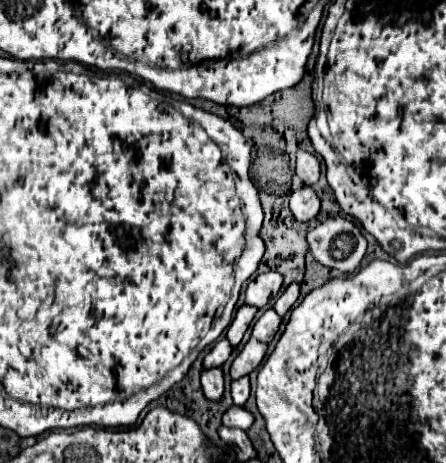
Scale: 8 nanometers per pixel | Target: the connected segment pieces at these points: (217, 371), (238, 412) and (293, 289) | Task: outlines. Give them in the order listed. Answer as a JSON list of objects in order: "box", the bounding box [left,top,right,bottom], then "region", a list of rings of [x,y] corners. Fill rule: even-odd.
[{"box":[202,368,224,400],"region":[[[210,368],[202,372],[202,388],[206,398],[220,400],[224,394],[224,372],[222,368]]]},{"box":[224,406,254,430],"region":[[[232,406],[226,414],[224,414],[224,426],[228,428],[240,428],[240,430],[248,430],[254,424],[254,414],[248,412],[242,406]]]},{"box":[274,284,300,316],"region":[[[290,284],[290,286],[286,288],[286,292],[276,300],[274,310],[276,310],[280,316],[284,316],[284,314],[296,304],[298,296],[300,296],[300,286],[298,286],[298,284]]]}]

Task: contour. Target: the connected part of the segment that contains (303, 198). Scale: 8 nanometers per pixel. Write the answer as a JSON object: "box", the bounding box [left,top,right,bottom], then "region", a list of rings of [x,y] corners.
{"box":[290,186,320,222],"region":[[[304,186],[290,194],[290,210],[298,222],[308,222],[320,212],[320,200],[310,186]]]}

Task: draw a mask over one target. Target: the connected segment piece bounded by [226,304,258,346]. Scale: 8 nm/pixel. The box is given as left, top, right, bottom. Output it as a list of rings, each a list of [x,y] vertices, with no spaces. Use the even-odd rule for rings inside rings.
[[[244,304],[240,310],[238,310],[238,314],[236,314],[236,318],[232,320],[232,324],[230,324],[230,328],[228,328],[228,332],[226,332],[226,338],[230,340],[230,344],[232,346],[238,346],[240,342],[242,342],[242,338],[244,338],[244,332],[248,330],[248,326],[252,324],[252,320],[254,320],[254,316],[256,316],[256,308],[254,306],[248,306],[248,304]]]

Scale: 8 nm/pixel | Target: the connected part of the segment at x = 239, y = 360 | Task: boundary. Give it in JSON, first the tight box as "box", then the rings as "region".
{"box":[230,338,268,380],"region":[[[250,338],[246,342],[246,346],[242,348],[242,352],[232,362],[232,368],[230,368],[232,380],[248,376],[252,370],[256,370],[262,364],[262,360],[264,360],[266,350],[268,350],[268,344],[258,342],[256,338]]]}

